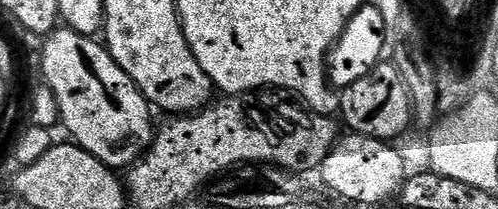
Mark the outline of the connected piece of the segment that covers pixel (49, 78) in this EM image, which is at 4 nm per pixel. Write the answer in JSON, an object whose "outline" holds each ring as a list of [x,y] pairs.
{"outline":[[[62,25],[45,36],[42,47],[42,75],[45,86],[52,89],[56,105],[60,105],[60,123],[71,140],[96,157],[104,165],[113,169],[129,169],[146,154],[156,134],[156,123],[150,120],[152,108],[140,93],[140,89],[116,65],[110,52],[97,38],[78,35],[69,27]]]}

